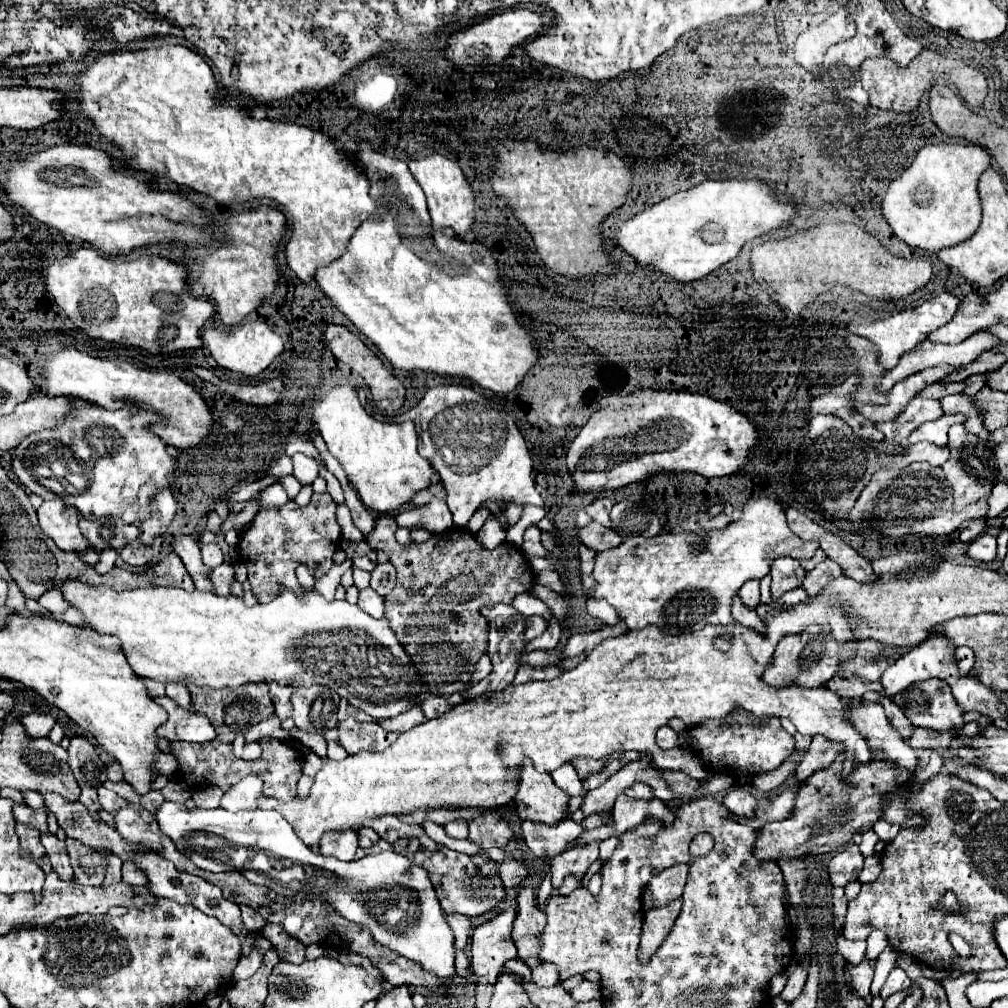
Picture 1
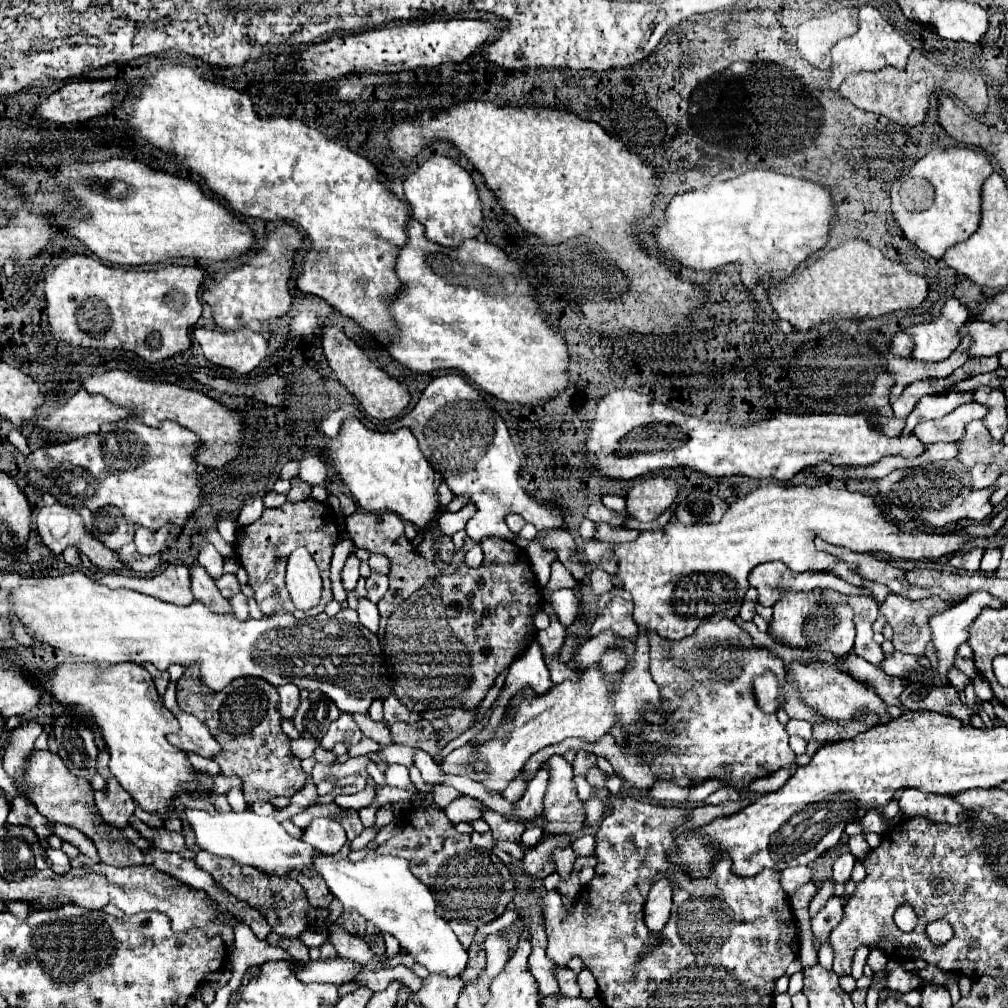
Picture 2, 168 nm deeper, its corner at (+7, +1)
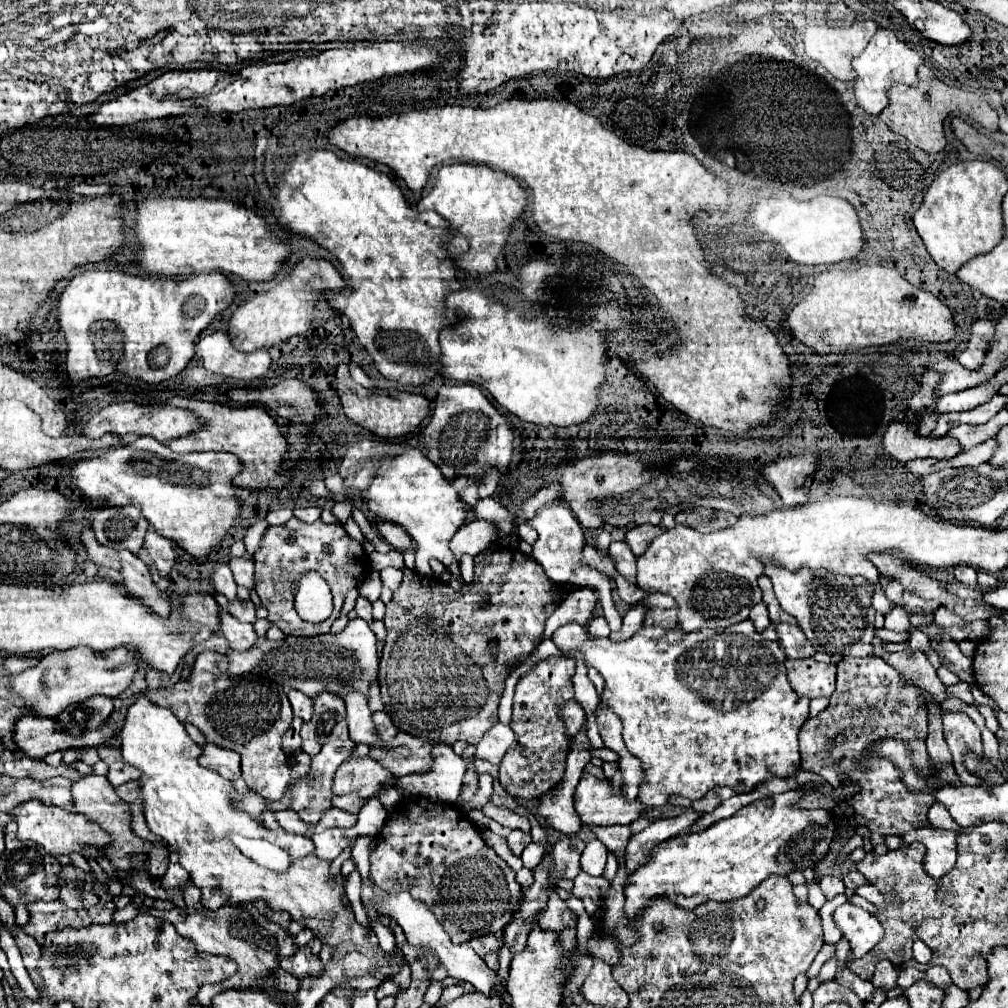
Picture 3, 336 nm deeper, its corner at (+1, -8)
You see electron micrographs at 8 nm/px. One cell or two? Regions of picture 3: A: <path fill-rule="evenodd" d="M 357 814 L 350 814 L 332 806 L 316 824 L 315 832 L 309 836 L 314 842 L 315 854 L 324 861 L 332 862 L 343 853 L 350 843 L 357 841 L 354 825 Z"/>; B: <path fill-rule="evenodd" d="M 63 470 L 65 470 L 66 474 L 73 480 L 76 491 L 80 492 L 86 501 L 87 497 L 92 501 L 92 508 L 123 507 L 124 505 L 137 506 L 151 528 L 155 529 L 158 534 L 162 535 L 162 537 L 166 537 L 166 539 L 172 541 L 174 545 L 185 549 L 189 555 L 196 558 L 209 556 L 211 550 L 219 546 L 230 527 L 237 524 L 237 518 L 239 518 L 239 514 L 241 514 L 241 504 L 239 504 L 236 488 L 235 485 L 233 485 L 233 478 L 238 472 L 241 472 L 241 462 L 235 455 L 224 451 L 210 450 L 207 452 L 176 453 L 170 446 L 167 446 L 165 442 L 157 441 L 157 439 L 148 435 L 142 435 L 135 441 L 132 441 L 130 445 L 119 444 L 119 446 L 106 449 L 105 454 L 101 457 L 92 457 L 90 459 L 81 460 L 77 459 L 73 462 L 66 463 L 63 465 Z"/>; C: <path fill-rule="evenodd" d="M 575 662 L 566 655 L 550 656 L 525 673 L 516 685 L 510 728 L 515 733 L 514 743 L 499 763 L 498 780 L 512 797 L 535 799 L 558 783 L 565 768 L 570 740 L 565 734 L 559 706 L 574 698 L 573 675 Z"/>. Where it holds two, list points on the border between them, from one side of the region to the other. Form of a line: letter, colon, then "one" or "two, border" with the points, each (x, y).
A: two, border (353, 827), (326, 827), (321, 831), (315, 832)
B: one
C: one

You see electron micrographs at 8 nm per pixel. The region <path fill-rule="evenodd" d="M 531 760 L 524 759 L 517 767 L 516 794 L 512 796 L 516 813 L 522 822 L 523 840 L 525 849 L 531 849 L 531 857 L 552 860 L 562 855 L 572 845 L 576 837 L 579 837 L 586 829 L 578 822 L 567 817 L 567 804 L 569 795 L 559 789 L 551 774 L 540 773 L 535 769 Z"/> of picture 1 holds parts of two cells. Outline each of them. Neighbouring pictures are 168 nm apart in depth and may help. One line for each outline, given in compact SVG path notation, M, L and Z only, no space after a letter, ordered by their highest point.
M524 759L517 767L516 794L512 796L521 822L560 824L567 817L569 795L559 789L551 774L540 773L531 760Z
M564 818L560 824L535 824L532 821L523 821L523 840L525 849L531 849L531 857L552 860L562 855L586 829L571 818Z

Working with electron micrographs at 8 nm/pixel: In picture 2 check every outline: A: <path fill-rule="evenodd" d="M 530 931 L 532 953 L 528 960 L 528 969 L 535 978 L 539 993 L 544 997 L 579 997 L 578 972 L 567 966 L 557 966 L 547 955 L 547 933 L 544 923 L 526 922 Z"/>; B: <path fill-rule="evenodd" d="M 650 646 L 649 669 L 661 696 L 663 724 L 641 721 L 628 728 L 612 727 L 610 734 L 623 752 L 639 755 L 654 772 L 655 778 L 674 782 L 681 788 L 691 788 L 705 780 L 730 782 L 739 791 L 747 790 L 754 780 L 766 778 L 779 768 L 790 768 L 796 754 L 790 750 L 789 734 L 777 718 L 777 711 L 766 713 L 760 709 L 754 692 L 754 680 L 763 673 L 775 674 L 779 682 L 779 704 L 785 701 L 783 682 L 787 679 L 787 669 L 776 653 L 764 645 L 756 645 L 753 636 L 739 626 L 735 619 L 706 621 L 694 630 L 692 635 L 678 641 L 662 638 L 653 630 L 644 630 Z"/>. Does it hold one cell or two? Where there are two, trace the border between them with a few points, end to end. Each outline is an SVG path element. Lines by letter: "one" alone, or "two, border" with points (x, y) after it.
A: two, border (557, 966), (554, 969), (554, 975), (563, 996)
B: one

